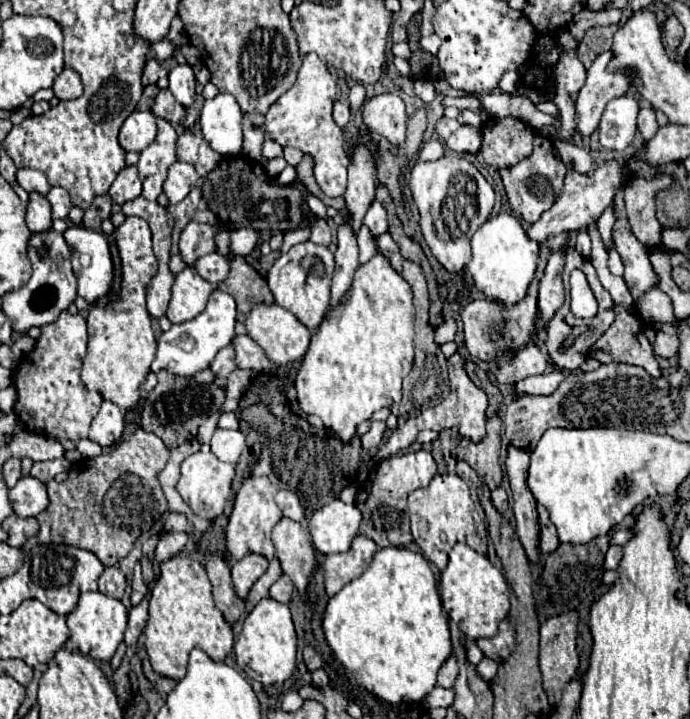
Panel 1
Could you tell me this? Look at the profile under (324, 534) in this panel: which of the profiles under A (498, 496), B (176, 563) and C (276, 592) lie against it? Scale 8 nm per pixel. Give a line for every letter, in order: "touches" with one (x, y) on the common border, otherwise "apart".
A: apart
B: apart
C: apart

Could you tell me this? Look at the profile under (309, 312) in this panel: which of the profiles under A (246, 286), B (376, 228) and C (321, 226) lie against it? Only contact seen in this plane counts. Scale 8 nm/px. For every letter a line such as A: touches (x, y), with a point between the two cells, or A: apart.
A: touches (269, 288)
B: apart
C: touches (317, 243)

